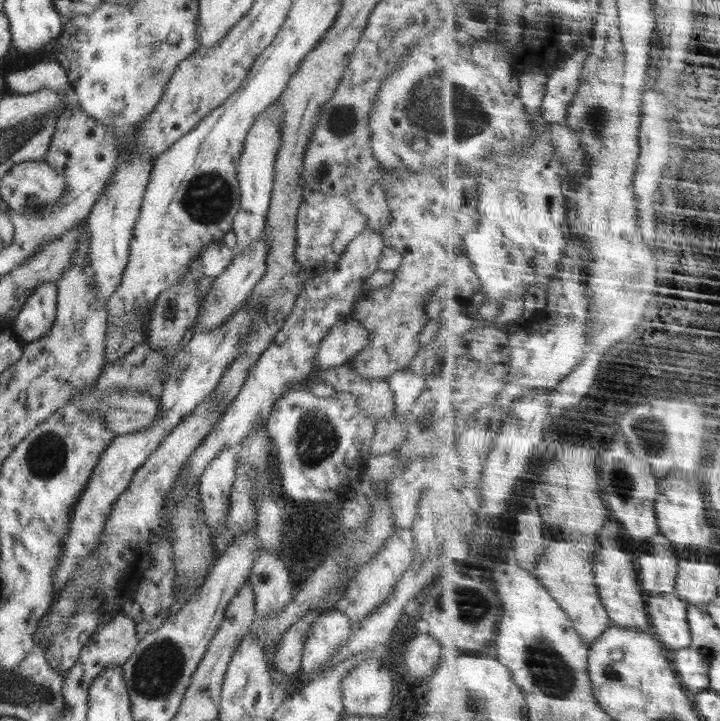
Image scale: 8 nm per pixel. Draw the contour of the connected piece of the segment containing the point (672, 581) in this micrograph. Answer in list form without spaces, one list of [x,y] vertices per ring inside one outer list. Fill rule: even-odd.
[[[662,533],[650,539],[651,554],[641,555],[639,558],[643,586],[656,594],[676,593],[681,560],[675,553],[673,542]]]

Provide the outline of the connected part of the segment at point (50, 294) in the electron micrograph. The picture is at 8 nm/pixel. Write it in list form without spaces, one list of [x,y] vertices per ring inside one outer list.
[[[42,284],[26,299],[10,330],[22,343],[41,339],[50,331],[57,309],[57,285]]]

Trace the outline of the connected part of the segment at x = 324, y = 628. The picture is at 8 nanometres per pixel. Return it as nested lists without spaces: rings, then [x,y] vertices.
[[[341,611],[328,612],[310,628],[303,648],[301,672],[306,676],[319,669],[345,643],[351,634],[352,622]]]

